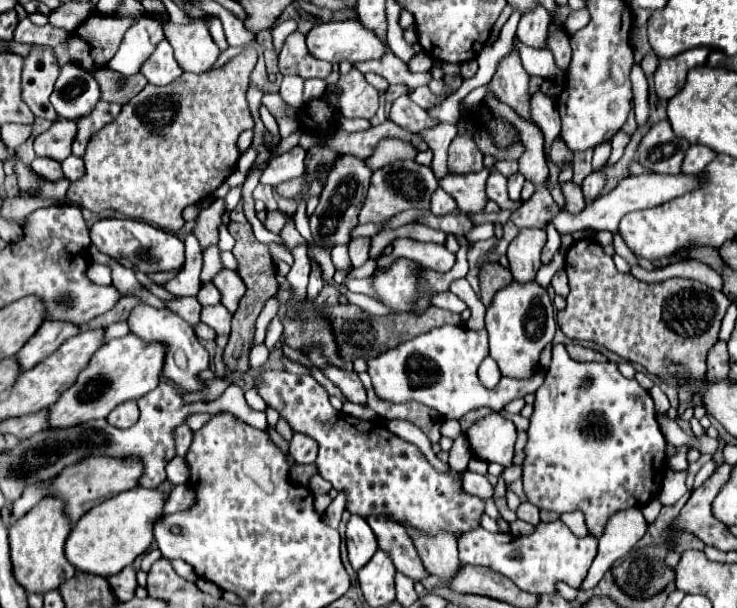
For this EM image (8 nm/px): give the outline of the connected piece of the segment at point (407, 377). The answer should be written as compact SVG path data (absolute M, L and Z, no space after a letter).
M445 325L441 329L431 329L429 333L417 335L407 343L397 345L397 349L391 349L389 353L381 353L379 357L369 359L369 377L377 397L383 397L383 401L417 401L439 411L447 419L461 419L479 407L503 411L509 401L515 397L525 397L527 393L535 393L545 381L547 371L539 367L537 373L533 373L529 379L501 377L497 387L485 389L477 379L477 369L487 355L489 345L485 329L473 331L467 327Z

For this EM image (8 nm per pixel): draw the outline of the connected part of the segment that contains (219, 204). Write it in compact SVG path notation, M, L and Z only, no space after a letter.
M215 199L207 209L203 209L197 219L195 219L195 227L193 227L193 235L197 237L197 241L201 243L201 247L209 247L211 243L217 243L219 235L217 235L217 227L221 223L221 217L225 215L225 201L223 199Z

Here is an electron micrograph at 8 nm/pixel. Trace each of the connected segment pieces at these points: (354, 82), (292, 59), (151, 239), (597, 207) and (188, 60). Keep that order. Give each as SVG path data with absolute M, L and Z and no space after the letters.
M351 69L347 75L339 79L341 99L339 113L345 117L363 117L371 119L379 107L379 93L369 83L363 83L363 75L357 69Z
M295 31L283 43L283 49L279 53L279 71L283 75L291 75L291 73L301 75L303 79L309 79L309 77L327 79L331 75L332 64L309 57L305 35Z
M101 219L91 227L91 243L105 255L117 259L129 259L141 273L167 273L179 271L185 263L183 243L159 227L135 219Z
M643 173L643 175L633 175L633 177L625 177L619 181L619 185L601 195L593 205L585 207L579 215L571 215L567 211L559 211L557 217L553 217L553 225L559 233L575 233L575 231L581 231L581 229L597 229L597 231L611 231L615 233L617 231L617 225L621 221L621 217L625 217L627 213L631 211L637 211L637 209L645 209L645 207L655 207L655 205L661 205L673 197L679 197L683 193L687 193L689 189L695 189L699 185L699 179L697 175L657 175L657 173Z
M191 17L185 25L167 21L163 29L165 37L175 49L175 59L185 71L205 73L217 61L219 47L211 39L211 33L203 19Z

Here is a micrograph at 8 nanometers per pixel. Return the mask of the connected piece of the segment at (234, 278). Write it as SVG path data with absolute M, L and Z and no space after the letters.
M221 269L221 271L213 277L213 285L215 285L215 287L221 291L221 295L223 295L221 303L223 303L231 313L235 313L237 303L239 303L239 299L241 299L243 293L245 293L245 285L243 285L243 281L239 279L239 275L237 275L235 271L231 271L231 269Z

